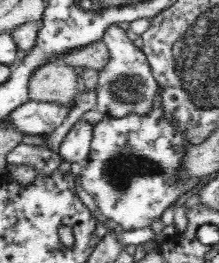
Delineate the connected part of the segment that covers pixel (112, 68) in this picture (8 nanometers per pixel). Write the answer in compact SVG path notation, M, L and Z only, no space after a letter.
M118 25L108 27L102 39L109 51L106 64L98 76L97 111L110 118L126 118L130 114L148 116L154 110L156 100L161 100L162 87L152 73L152 65L146 53L134 46L125 30Z

